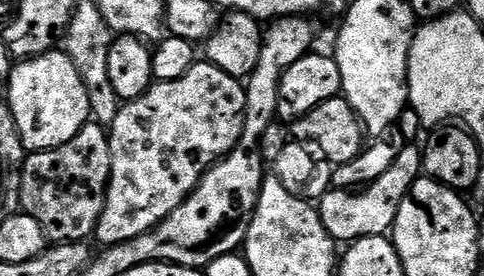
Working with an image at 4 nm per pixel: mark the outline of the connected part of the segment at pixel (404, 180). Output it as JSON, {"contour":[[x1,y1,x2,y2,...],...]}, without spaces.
{"contour":[[406,146,395,158,394,164,382,177,360,190,330,190,319,200,321,221,331,234,334,242,352,242,368,236,383,236,392,229,395,218,399,214,399,206,403,206,403,198,411,190,411,186,419,178,423,165,418,149]]}

